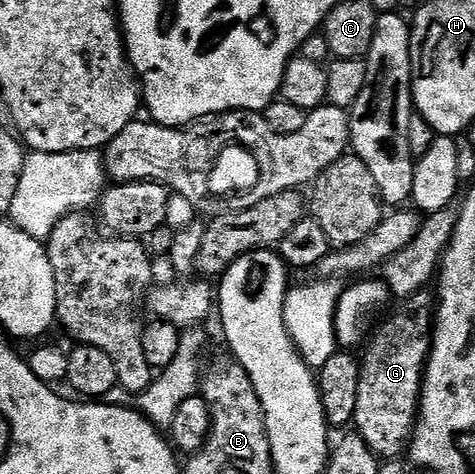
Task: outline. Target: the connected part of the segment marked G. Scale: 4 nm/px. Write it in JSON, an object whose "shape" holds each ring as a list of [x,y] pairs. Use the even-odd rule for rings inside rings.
{"shape":[[[424,290],[406,297],[400,303],[403,305],[370,333],[362,349],[353,428],[379,458],[398,457],[399,451],[408,447],[415,417],[419,414],[423,370],[431,353],[431,334],[437,307],[436,297],[429,293]]]}

